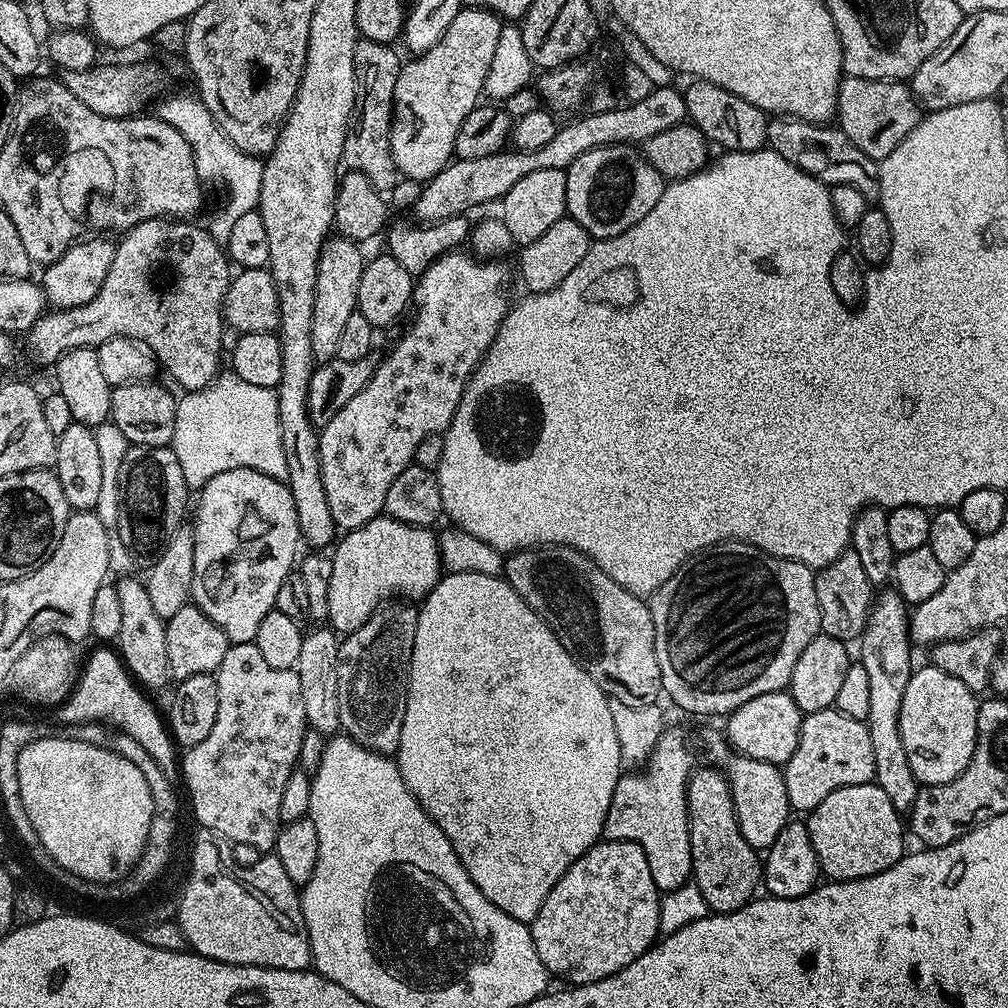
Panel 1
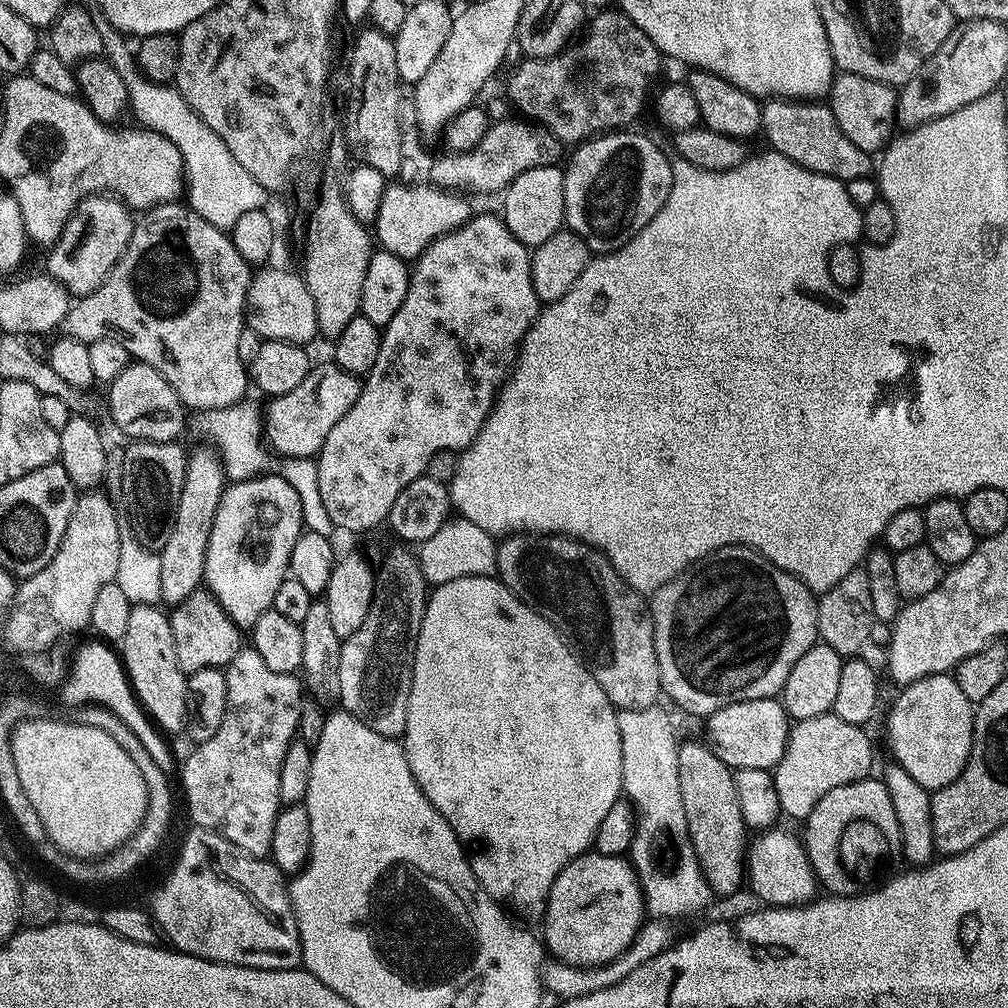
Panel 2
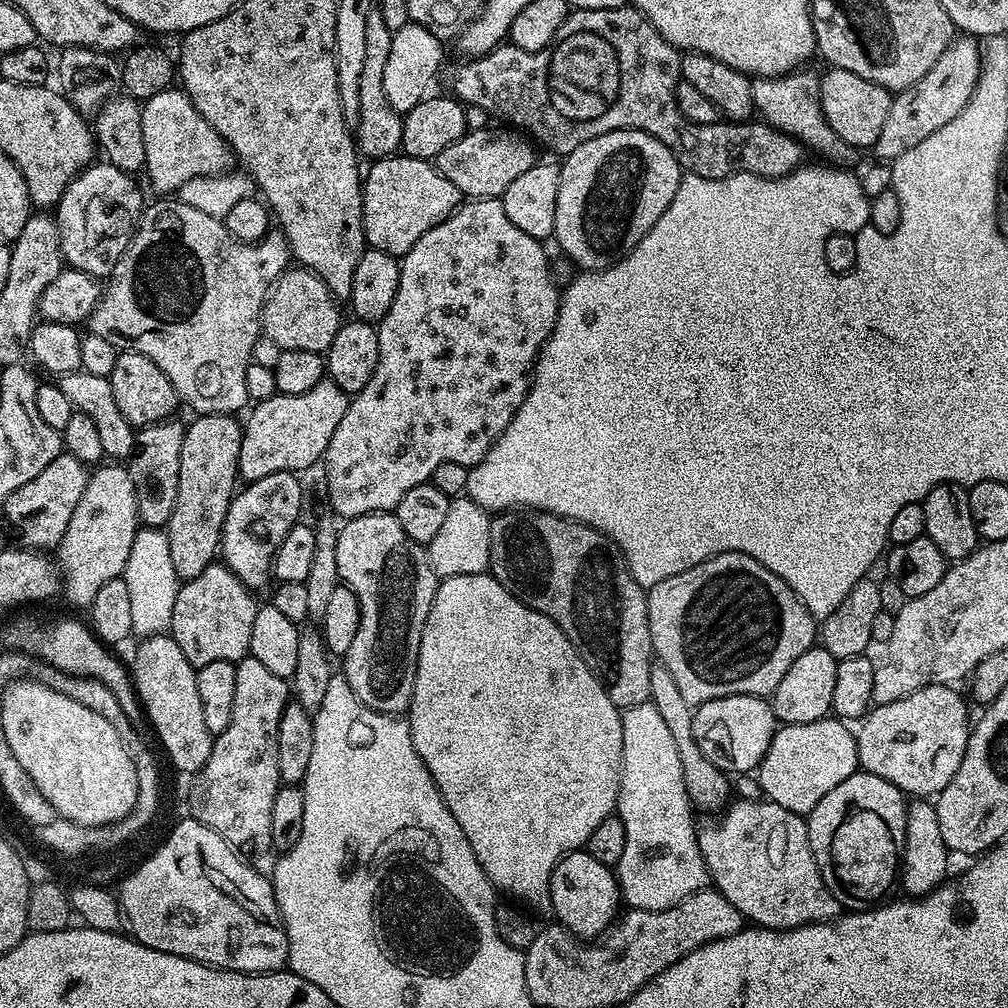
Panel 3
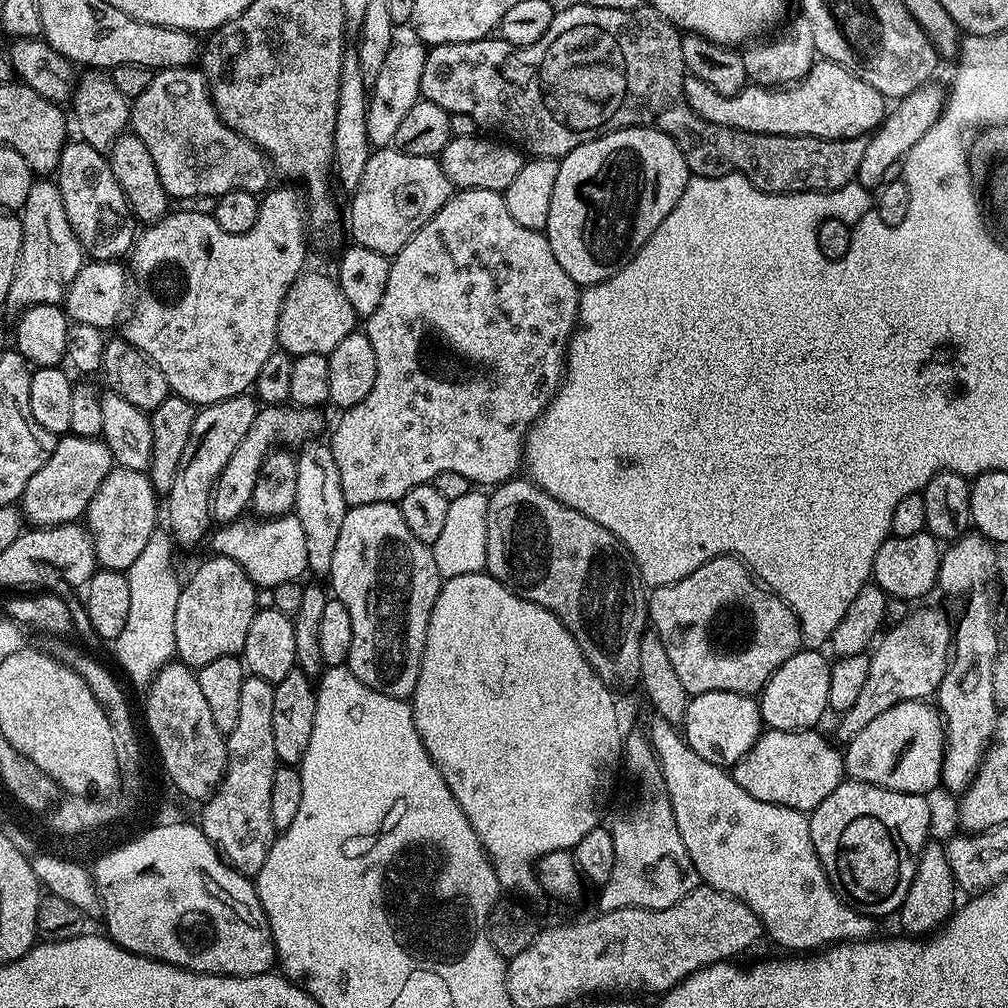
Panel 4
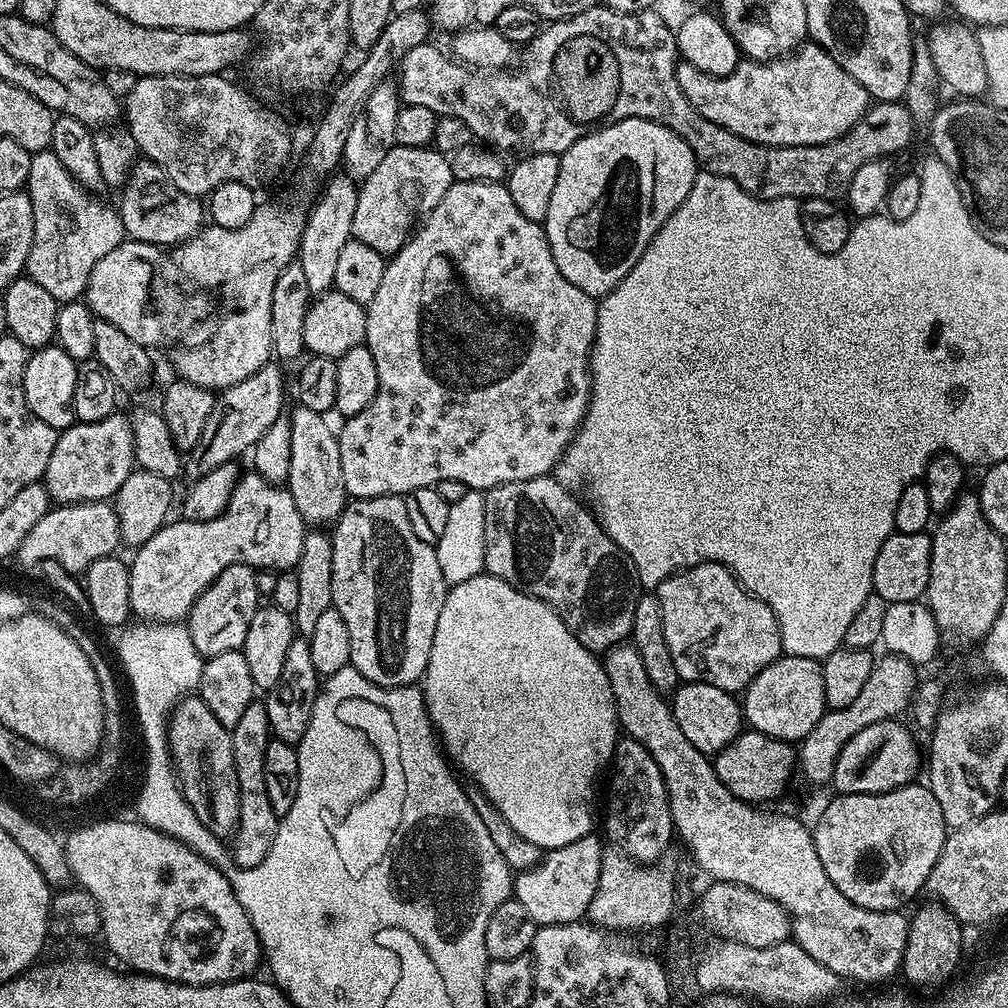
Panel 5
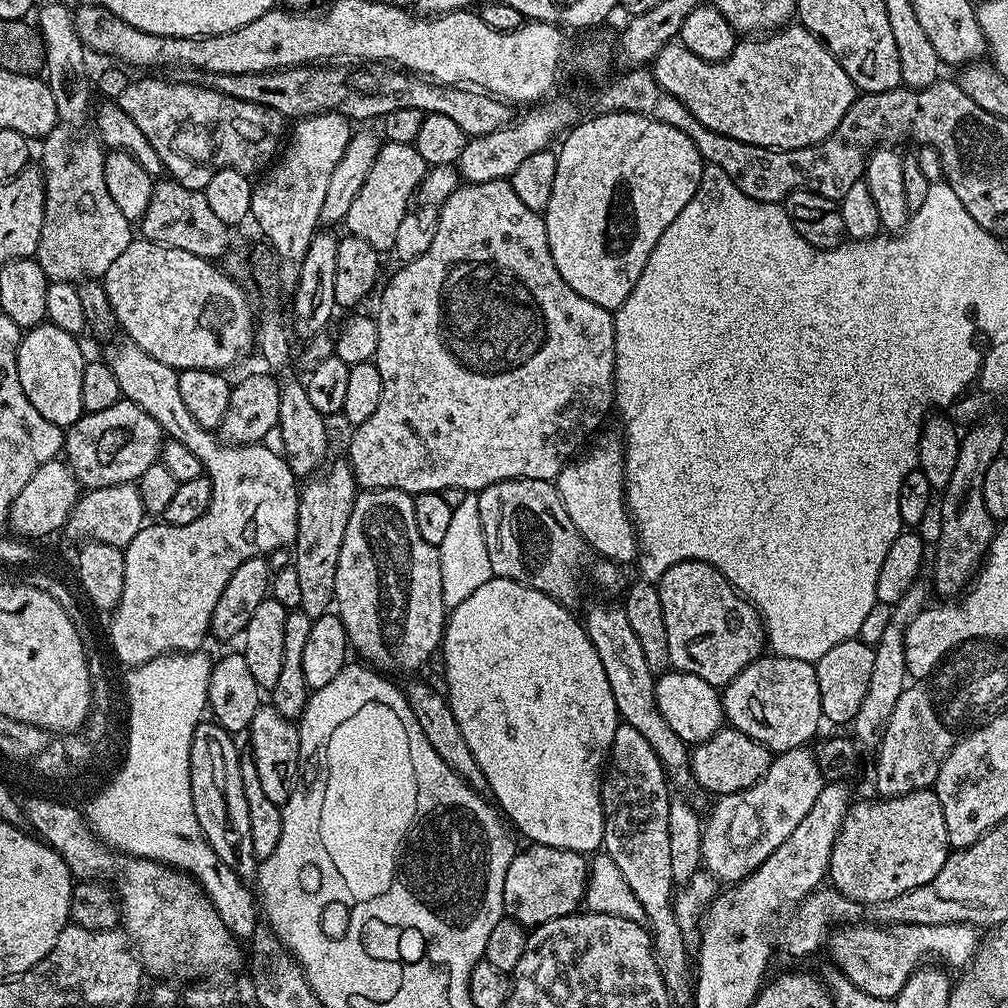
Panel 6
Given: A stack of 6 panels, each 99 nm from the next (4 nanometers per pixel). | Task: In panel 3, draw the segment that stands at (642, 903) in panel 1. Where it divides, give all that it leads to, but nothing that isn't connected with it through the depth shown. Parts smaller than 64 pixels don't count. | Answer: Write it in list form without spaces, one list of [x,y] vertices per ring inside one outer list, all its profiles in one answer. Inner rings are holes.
[[[586,850],[562,857],[552,872],[552,910],[555,919],[573,936],[586,942],[603,936],[622,912],[620,884],[615,871]]]

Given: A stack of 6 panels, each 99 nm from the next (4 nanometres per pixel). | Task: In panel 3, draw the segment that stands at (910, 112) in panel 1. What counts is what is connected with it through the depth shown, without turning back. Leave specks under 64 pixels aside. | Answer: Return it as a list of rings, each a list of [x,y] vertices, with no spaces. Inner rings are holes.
[[[829,67],[828,73],[821,75],[821,109],[825,120],[850,146],[857,150],[871,149],[876,139],[882,134],[882,125],[886,122],[886,114],[890,114],[893,93],[887,88],[878,86],[850,70]]]

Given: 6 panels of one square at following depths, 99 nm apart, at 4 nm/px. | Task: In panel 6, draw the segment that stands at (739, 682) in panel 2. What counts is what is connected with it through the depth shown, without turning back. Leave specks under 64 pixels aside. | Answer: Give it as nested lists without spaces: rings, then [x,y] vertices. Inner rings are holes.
[[[683,560],[662,574],[658,587],[666,618],[666,642],[670,642],[668,662],[675,671],[698,674],[710,686],[723,690],[750,662],[760,659],[766,648],[760,613],[714,566]]]

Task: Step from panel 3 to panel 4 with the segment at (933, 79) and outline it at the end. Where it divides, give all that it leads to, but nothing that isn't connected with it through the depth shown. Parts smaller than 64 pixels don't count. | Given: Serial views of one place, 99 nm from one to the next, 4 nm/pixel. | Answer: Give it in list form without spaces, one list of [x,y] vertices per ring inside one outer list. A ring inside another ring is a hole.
[[[929,82],[923,88],[902,97],[893,107],[896,109],[893,112],[891,109],[885,115],[879,128],[871,133],[866,151],[862,153],[862,162],[856,171],[856,180],[863,188],[879,189],[884,184],[883,172],[888,167],[901,163],[908,151],[914,146],[914,142],[918,142],[918,138],[922,138],[922,134],[926,134],[926,130],[930,130],[930,126],[934,126],[934,122],[938,122],[944,109],[946,92],[945,89],[935,88],[934,85],[935,83]]]

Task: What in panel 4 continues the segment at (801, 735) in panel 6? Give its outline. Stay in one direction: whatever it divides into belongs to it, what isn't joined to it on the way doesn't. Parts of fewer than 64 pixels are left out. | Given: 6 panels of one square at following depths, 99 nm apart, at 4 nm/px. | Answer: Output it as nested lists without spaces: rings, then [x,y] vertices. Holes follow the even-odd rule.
[[[801,650],[795,652],[764,684],[758,693],[761,721],[768,728],[786,730],[787,732],[802,732],[812,730],[829,711],[830,670],[829,657],[823,656],[820,650]]]

